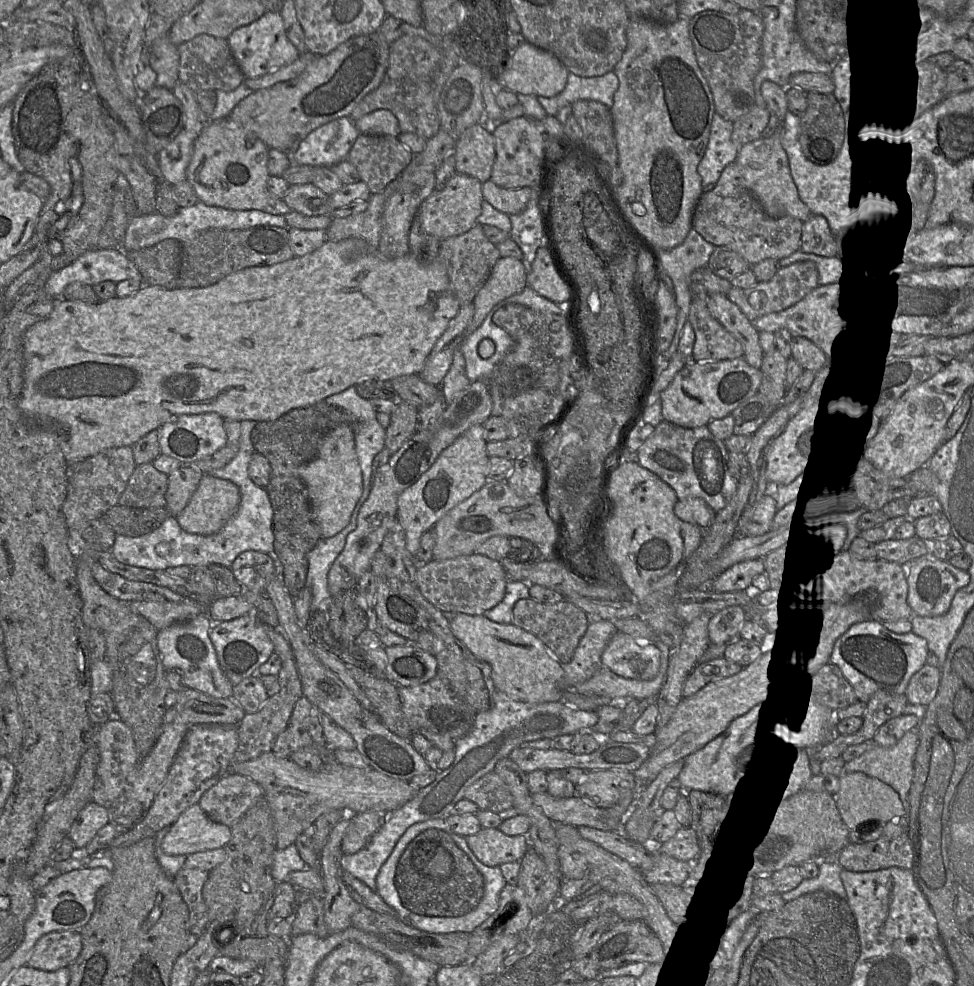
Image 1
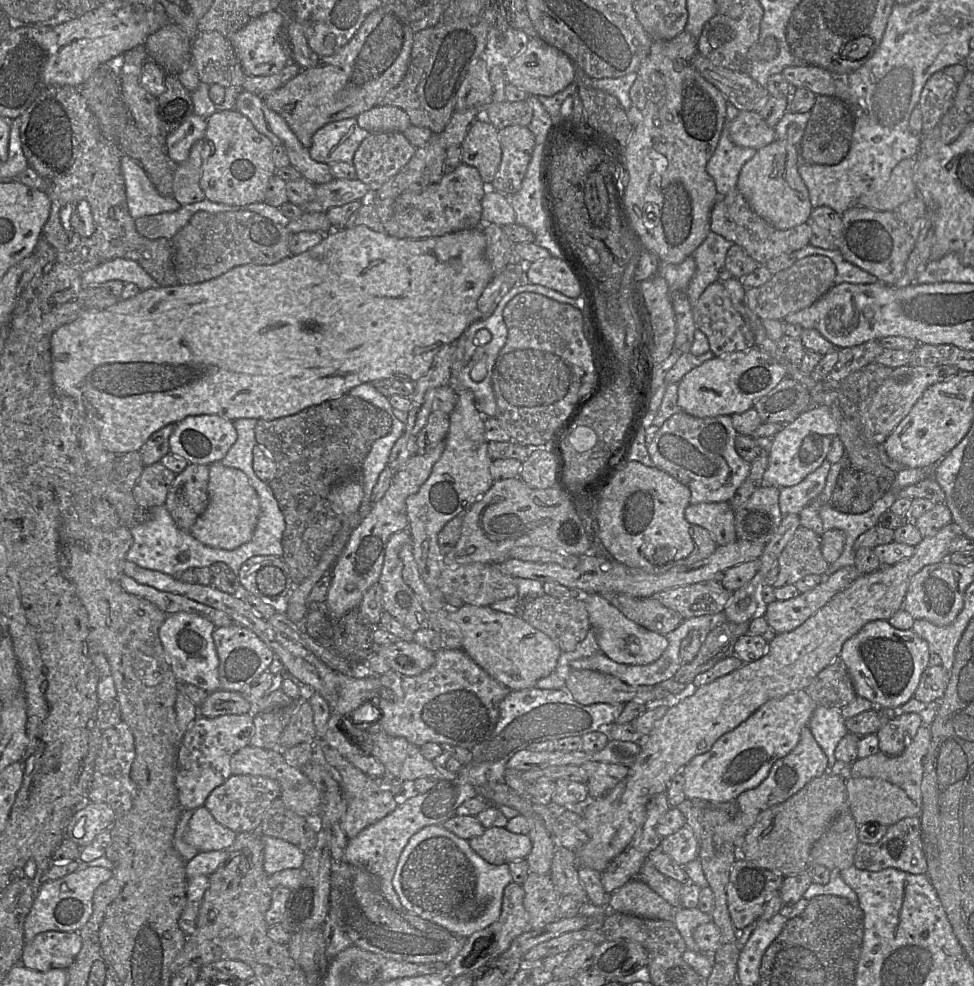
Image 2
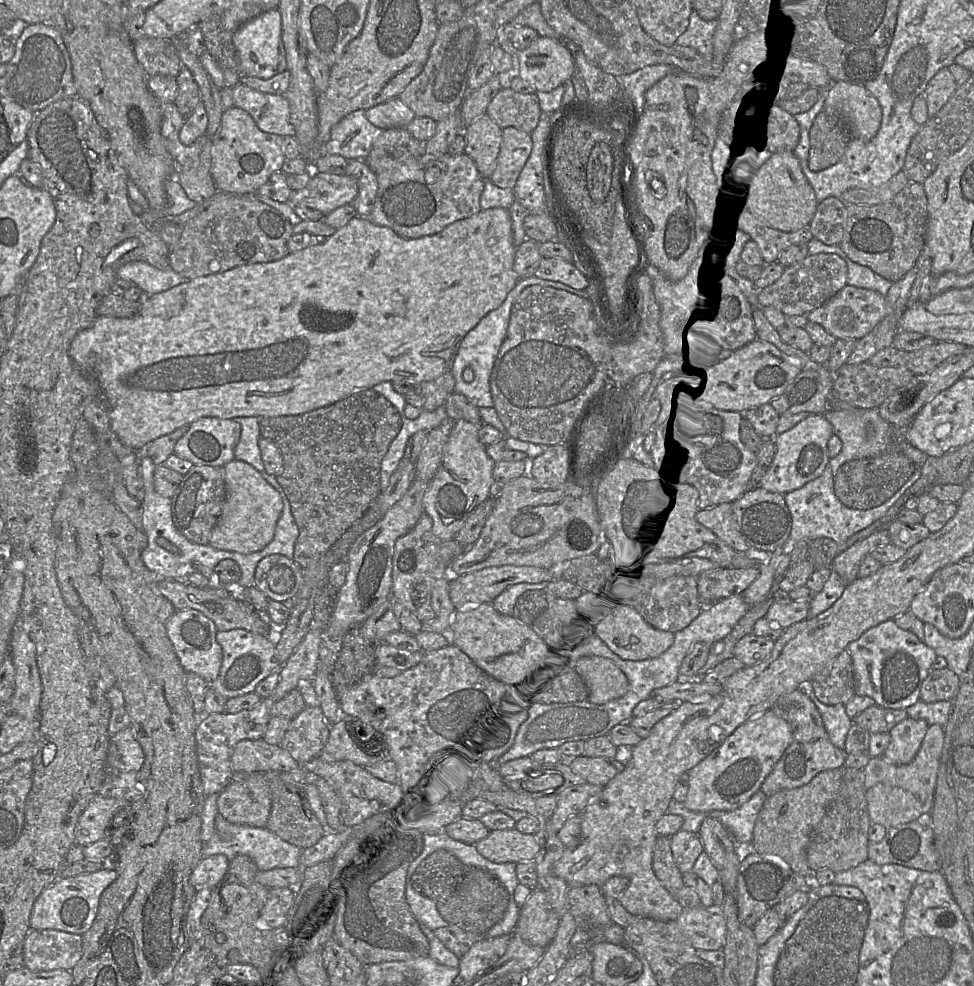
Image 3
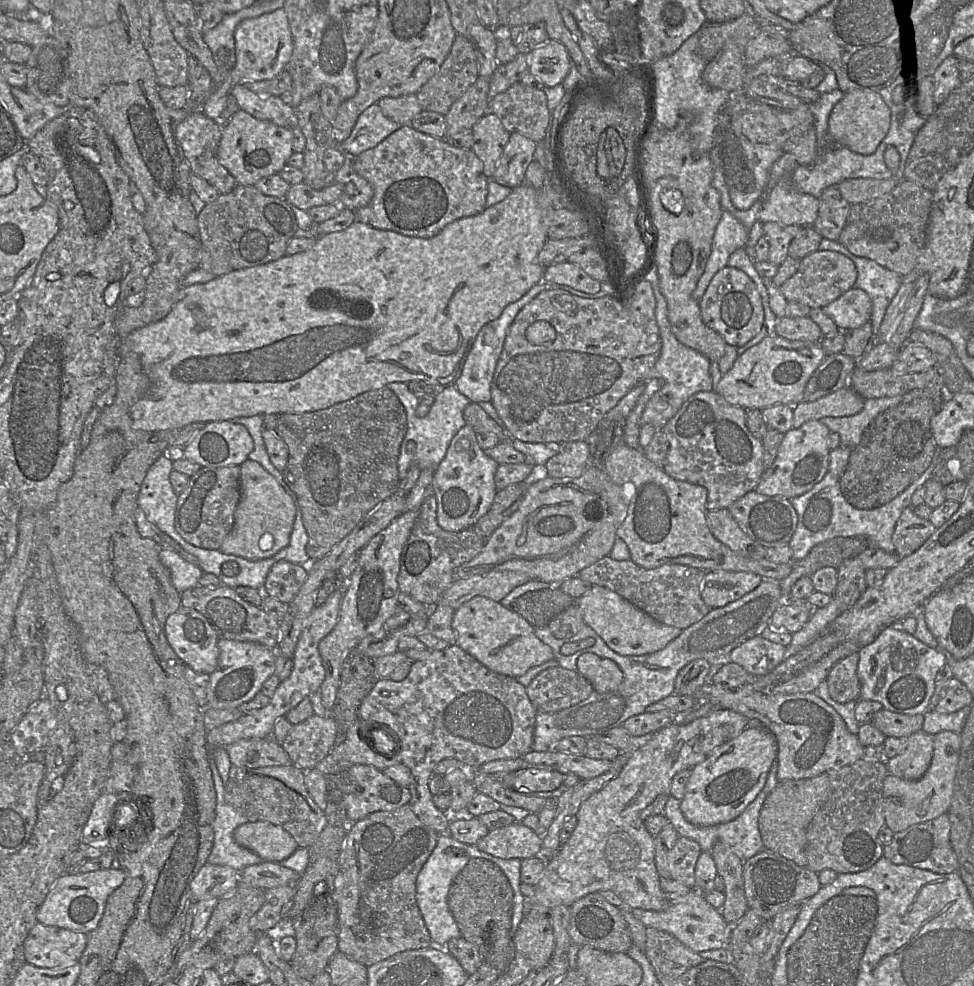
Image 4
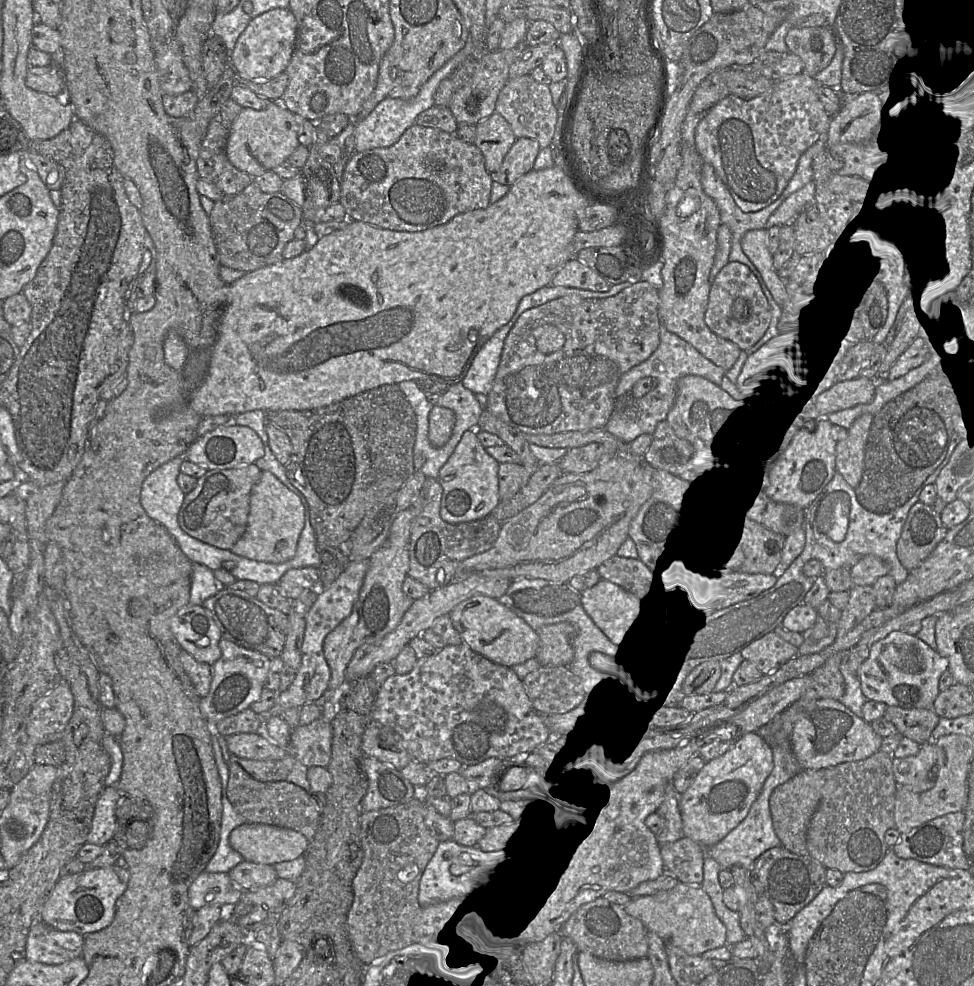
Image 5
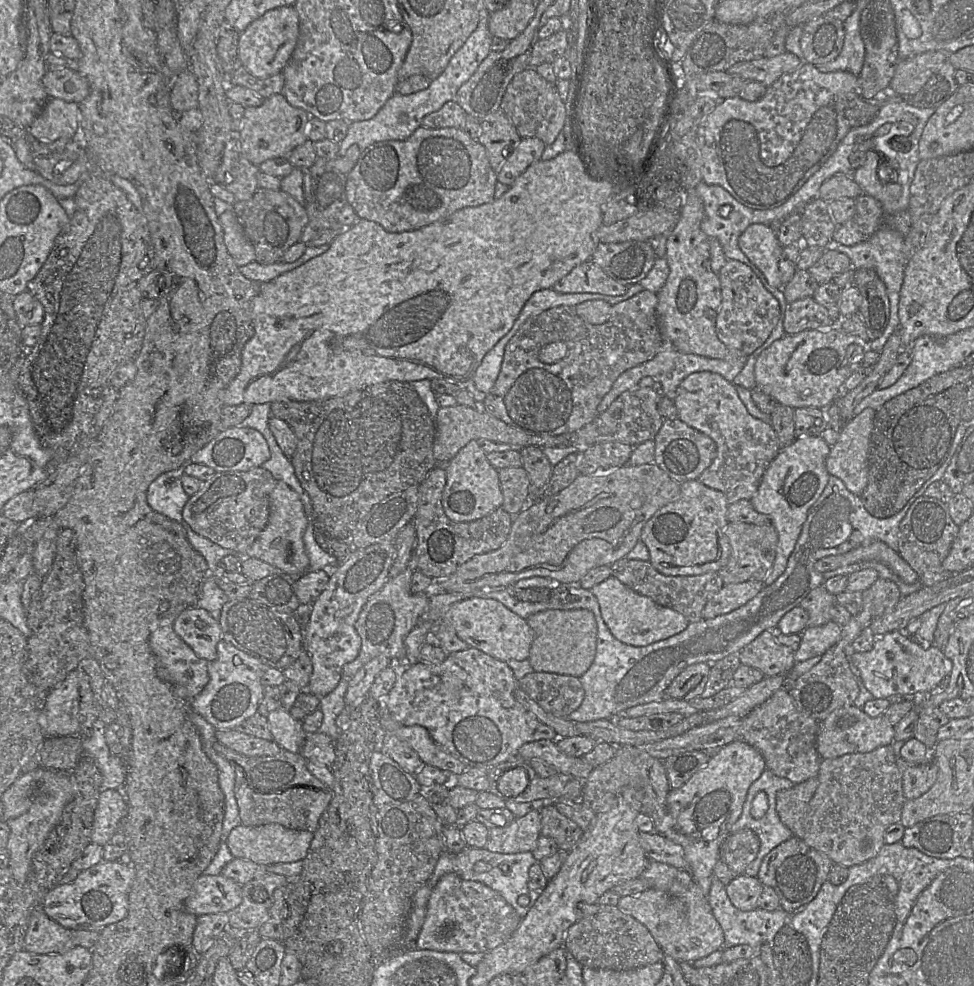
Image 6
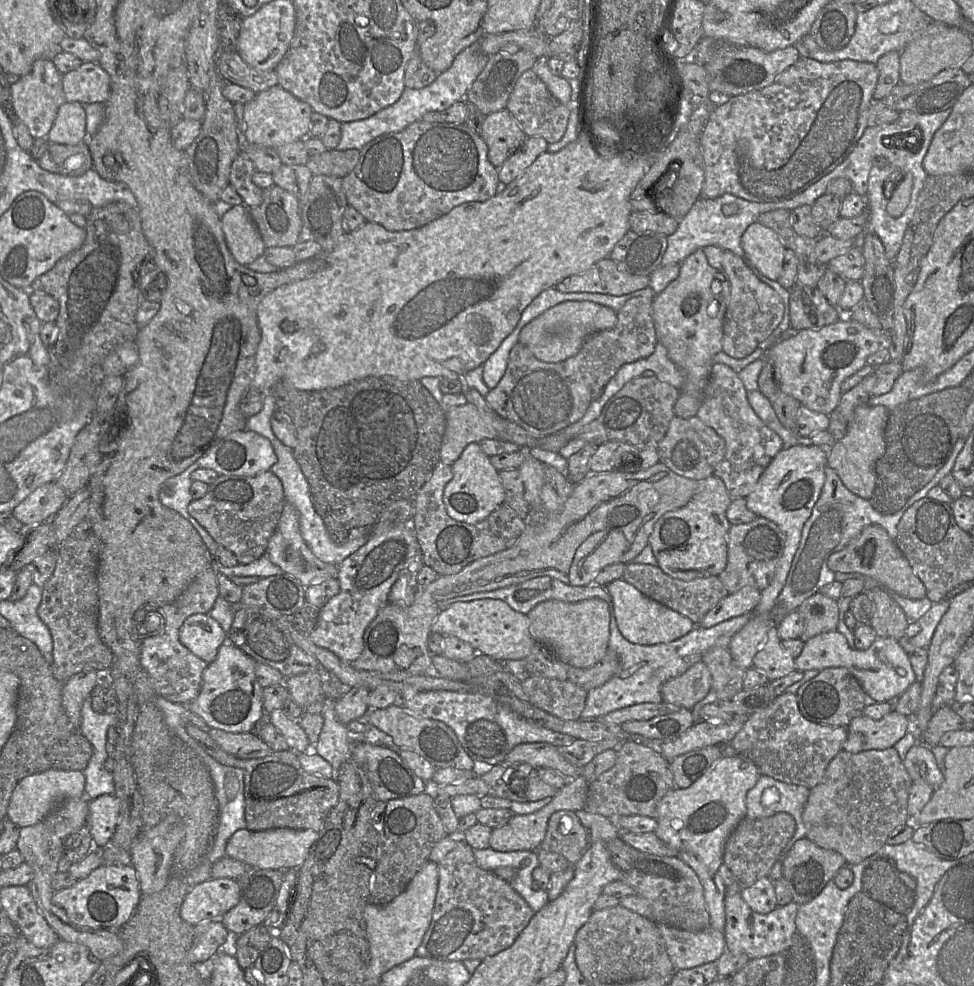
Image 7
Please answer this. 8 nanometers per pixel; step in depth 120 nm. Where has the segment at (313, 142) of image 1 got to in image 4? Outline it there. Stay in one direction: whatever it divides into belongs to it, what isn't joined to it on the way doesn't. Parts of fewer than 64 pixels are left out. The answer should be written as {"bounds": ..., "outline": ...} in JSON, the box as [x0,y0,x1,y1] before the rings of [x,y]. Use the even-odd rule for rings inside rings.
{"bounds":[339,103,401,156],"outline":[[[375,103],[362,112],[350,136],[339,147],[344,153],[358,156],[379,145],[401,127],[399,123],[387,118]]]}

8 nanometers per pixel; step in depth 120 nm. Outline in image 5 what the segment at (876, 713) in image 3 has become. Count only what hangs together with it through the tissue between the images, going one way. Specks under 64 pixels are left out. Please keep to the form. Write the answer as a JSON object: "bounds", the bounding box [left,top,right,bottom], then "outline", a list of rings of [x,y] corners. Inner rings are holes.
{"bounds":[883,706,940,745],"outline":[[[888,706],[883,717],[892,722],[899,734],[919,745],[931,741],[931,734],[940,717],[932,709],[904,709]]]}

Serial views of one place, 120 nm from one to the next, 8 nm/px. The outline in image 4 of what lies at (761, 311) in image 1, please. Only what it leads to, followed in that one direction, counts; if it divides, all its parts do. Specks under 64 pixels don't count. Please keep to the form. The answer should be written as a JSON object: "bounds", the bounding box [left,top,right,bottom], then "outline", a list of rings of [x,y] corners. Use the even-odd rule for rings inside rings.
{"bounds":[779,250,856,309],"outline":[[[818,250],[801,259],[796,273],[779,288],[787,302],[798,302],[811,309],[825,308],[854,288],[856,278],[856,267],[849,258],[838,252]]]}

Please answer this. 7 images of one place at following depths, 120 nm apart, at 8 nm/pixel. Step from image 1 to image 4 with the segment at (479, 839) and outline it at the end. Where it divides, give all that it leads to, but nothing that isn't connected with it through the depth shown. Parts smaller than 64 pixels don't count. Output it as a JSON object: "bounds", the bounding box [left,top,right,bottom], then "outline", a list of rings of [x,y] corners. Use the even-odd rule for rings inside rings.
{"bounds":[475,822,542,859],"outline":[[[521,822],[489,830],[475,845],[480,851],[501,859],[541,857],[542,839]]]}

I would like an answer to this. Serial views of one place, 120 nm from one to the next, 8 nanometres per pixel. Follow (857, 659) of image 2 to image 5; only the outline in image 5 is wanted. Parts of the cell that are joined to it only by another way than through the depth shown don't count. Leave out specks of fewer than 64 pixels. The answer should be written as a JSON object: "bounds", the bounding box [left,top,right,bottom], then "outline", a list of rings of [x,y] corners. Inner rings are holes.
{"bounds":[856,631,949,709],"outline":[[[893,631],[870,646],[868,658],[856,674],[863,695],[872,701],[904,709],[932,709],[939,694],[939,678],[948,670],[949,660],[915,635]]]}

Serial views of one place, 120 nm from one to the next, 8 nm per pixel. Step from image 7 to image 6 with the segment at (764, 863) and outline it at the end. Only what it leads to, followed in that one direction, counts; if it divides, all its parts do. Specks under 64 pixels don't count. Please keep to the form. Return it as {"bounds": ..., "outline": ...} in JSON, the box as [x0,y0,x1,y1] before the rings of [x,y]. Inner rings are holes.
{"bounds":[720,829,760,876],"outline":[[[750,829],[730,833],[720,849],[722,860],[736,876],[743,875],[747,866],[755,860],[760,848],[758,836]]]}

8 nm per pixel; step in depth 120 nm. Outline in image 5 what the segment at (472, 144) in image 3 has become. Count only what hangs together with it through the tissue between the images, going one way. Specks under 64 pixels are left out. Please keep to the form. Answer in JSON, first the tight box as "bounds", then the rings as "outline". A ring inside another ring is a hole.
{"bounds":[474,111,516,172],"outline":[[[496,111],[476,124],[474,144],[481,150],[488,172],[500,169],[516,138],[508,121]]]}

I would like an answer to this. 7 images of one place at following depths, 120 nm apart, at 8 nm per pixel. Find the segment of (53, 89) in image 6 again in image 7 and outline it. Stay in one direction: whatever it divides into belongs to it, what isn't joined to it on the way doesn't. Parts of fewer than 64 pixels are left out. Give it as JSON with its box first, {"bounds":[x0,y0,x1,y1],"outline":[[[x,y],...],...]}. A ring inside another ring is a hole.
{"bounds":[62,62,111,105],"outline":[[[84,62],[77,69],[62,75],[62,87],[66,102],[83,105],[107,102],[111,79],[98,64]]]}

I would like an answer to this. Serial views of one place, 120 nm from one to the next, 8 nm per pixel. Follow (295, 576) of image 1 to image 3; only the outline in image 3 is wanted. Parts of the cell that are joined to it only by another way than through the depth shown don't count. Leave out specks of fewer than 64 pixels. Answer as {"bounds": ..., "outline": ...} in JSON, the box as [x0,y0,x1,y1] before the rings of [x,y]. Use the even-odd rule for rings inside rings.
{"bounds":[260,388,402,570],"outline":[[[372,388],[358,391],[332,405],[321,407],[302,415],[287,415],[260,419],[260,436],[271,440],[281,452],[283,458],[283,471],[276,478],[289,500],[293,517],[299,529],[293,560],[303,570],[309,568],[320,560],[340,539],[340,537],[371,508],[372,504],[381,493],[380,469],[382,460],[386,455],[390,444],[398,435],[401,425],[402,422],[397,409],[383,395],[374,391]]]}

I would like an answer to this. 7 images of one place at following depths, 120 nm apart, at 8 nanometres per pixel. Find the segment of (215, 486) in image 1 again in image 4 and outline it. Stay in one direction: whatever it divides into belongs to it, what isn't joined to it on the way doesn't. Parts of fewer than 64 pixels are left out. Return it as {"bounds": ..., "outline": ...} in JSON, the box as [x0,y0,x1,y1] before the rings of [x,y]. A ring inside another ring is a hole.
{"bounds":[219,459,296,560],"outline":[[[250,459],[240,465],[240,491],[241,498],[235,511],[233,528],[219,550],[248,560],[270,558],[290,542],[296,519],[294,502],[261,464]]]}

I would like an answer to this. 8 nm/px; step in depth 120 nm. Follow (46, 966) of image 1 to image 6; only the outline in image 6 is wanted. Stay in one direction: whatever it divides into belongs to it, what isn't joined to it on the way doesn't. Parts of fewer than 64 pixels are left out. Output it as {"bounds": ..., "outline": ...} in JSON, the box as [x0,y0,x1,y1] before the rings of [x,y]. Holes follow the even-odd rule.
{"bounds":[25,908,74,954],"outline":[[[41,908],[33,910],[25,934],[25,950],[36,954],[60,954],[74,946],[73,930],[59,925]]]}

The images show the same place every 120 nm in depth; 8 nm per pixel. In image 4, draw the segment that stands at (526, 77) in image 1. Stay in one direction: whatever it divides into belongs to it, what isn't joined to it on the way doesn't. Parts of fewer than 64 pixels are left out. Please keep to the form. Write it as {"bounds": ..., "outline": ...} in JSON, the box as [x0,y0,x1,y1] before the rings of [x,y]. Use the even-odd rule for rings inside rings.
{"bounds":[528,39,572,86],"outline":[[[549,39],[528,54],[528,71],[545,86],[561,84],[570,71],[572,60],[567,48]]]}

